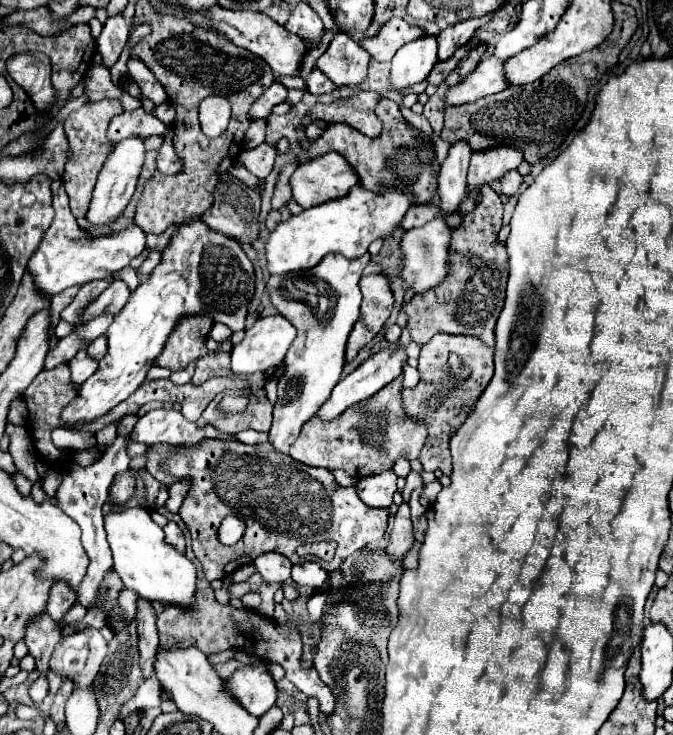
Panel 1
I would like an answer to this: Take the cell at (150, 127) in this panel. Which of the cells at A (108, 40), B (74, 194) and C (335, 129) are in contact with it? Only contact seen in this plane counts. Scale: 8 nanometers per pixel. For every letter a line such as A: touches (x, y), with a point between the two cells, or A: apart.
A: apart
B: touches (108, 125)
C: apart

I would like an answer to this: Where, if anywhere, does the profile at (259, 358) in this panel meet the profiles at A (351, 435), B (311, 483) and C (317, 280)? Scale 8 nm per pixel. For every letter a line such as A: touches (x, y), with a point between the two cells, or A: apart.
A: apart
B: apart
C: touches (295, 333)

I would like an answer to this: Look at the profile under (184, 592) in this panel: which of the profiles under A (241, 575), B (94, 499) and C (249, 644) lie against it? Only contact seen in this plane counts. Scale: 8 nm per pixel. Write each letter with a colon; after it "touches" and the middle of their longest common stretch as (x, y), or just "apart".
A: apart
B: touches (108, 543)
C: touches (184, 607)

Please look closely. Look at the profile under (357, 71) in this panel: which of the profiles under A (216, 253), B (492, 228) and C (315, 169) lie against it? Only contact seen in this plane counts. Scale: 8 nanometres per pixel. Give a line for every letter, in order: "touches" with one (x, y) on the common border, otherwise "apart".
A: apart
B: apart
C: apart

